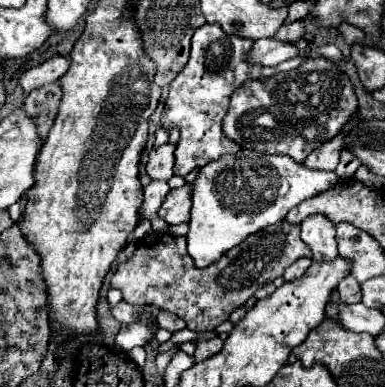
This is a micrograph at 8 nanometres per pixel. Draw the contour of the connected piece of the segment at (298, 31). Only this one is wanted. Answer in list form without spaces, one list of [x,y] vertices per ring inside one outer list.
[[[298,19],[294,23],[288,23],[288,25],[282,25],[276,33],[276,37],[280,41],[300,41],[304,37],[304,21]]]

